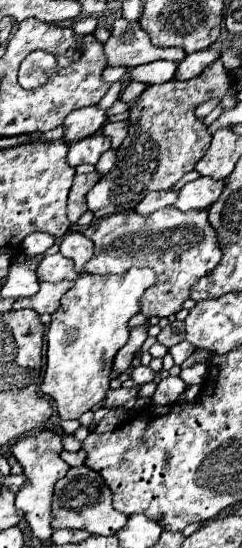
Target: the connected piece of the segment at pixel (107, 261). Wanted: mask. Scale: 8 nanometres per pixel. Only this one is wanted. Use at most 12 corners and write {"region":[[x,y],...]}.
{"region":[[207,211],[95,219],[85,271],[153,267],[147,319],[179,313],[221,259]]}

